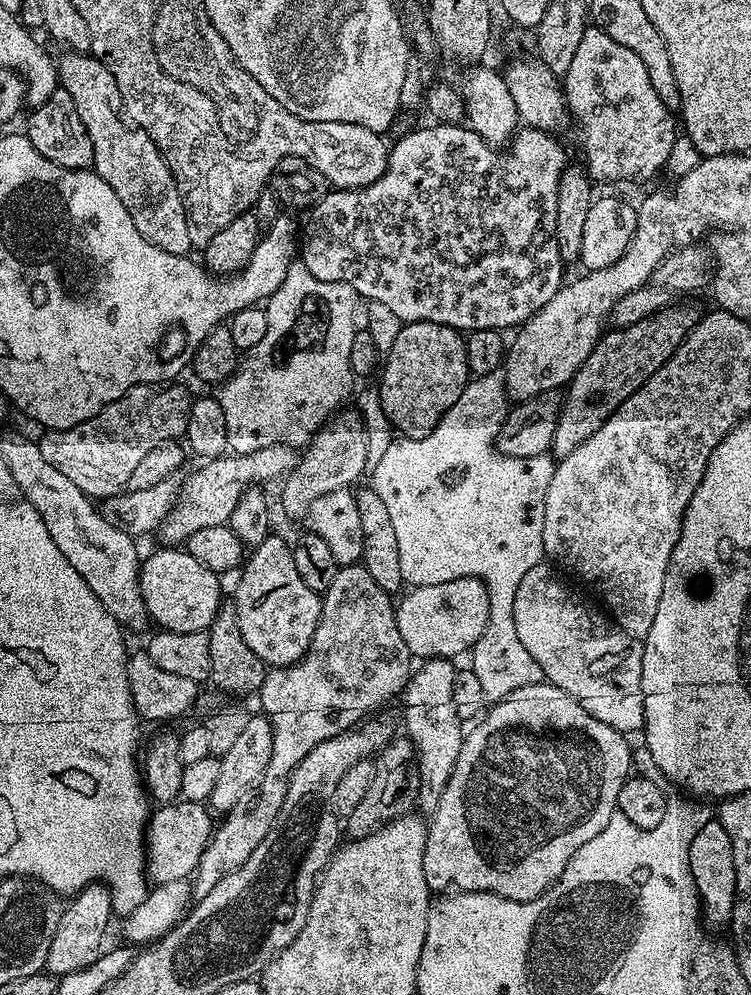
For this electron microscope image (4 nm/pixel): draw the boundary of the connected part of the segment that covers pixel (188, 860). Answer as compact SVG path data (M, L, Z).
M183 798L171 804L159 805L151 813L146 825L146 861L153 885L188 880L195 873L200 856L214 833L211 815L213 813L203 803L195 804Z

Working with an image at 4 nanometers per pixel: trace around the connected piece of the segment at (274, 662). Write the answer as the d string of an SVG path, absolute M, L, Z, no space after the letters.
M269 534L258 547L251 549L239 576L234 603L238 610L238 630L242 630L246 646L269 669L298 663L314 638L314 630L318 630L322 596L302 582L294 566L292 544Z

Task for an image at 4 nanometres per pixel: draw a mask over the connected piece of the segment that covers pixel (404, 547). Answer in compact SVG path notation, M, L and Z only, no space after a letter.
M493 374L469 379L467 386L462 390L462 395L458 397L458 402L454 402L454 406L450 406L450 410L440 419L438 426L434 426L434 430L430 430L430 434L413 440L393 438L390 442L390 447L386 449L386 455L379 460L378 466L374 466L370 470L370 476L372 476L370 486L376 491L378 498L382 498L382 502L386 502L386 511L389 512L392 525L394 525L394 535L396 535L398 541L398 559L402 565L402 578L405 585L412 588L433 586L458 578L466 578L467 576L480 579L485 584L489 594L489 622L485 632L471 648L470 657L472 657L472 661L470 661L470 667L474 674L478 674L478 682L482 682L484 698L488 702L505 700L514 690L518 690L522 686L539 684L545 679L538 662L530 656L529 651L518 640L518 633L514 624L514 598L518 591L518 586L521 585L522 578L534 566L538 566L545 559L542 526L546 518L546 490L550 486L550 478L554 474L557 461L548 454L531 456L530 458L514 458L513 456L503 456L501 452L496 450L496 436L500 432L502 422L508 416L509 407L508 389L504 387L503 375Z

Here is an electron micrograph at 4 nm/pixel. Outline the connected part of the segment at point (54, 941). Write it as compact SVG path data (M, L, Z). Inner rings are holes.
M103 883L87 884L83 890L71 897L58 918L54 938L50 938L50 950L44 963L47 975L59 978L66 974L74 974L74 970L86 970L86 966L98 962L100 953L106 948L104 934L112 919L112 893Z

